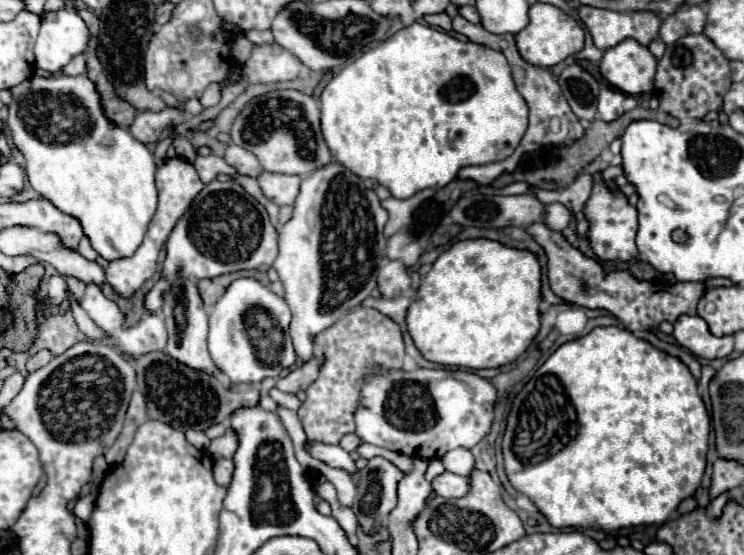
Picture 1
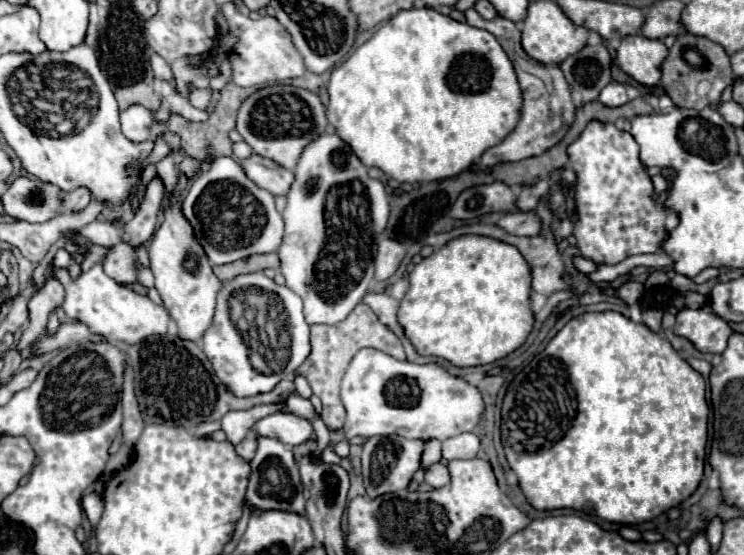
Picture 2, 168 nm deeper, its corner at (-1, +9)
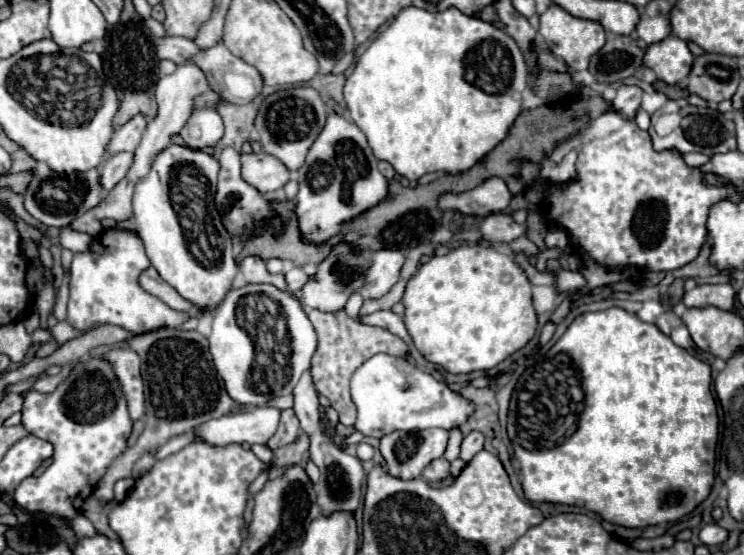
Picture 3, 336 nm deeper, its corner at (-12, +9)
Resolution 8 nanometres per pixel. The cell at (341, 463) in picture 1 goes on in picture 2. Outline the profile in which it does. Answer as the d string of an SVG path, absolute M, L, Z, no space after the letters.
M269 414L261 420L255 422L253 426L255 434L267 436L267 438L277 438L279 442L287 444L287 446L297 446L309 438L315 438L313 434L313 426L309 420L297 418L293 414Z

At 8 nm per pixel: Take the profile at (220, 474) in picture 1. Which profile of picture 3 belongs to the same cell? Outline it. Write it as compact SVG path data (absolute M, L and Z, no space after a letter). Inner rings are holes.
M284 410L284 412L282 412L280 428L278 428L278 432L266 442L266 446L268 446L270 450L276 450L276 448L280 448L280 446L286 446L288 442L292 442L292 440L298 436L298 432L300 432L298 418L294 416L292 410ZM288 420L290 420L290 424L288 424Z

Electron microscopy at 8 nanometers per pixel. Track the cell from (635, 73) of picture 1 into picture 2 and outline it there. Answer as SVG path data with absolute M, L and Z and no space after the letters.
M641 34L627 36L617 48L617 64L639 84L655 86L661 80L661 62L669 54L661 40L651 40Z

